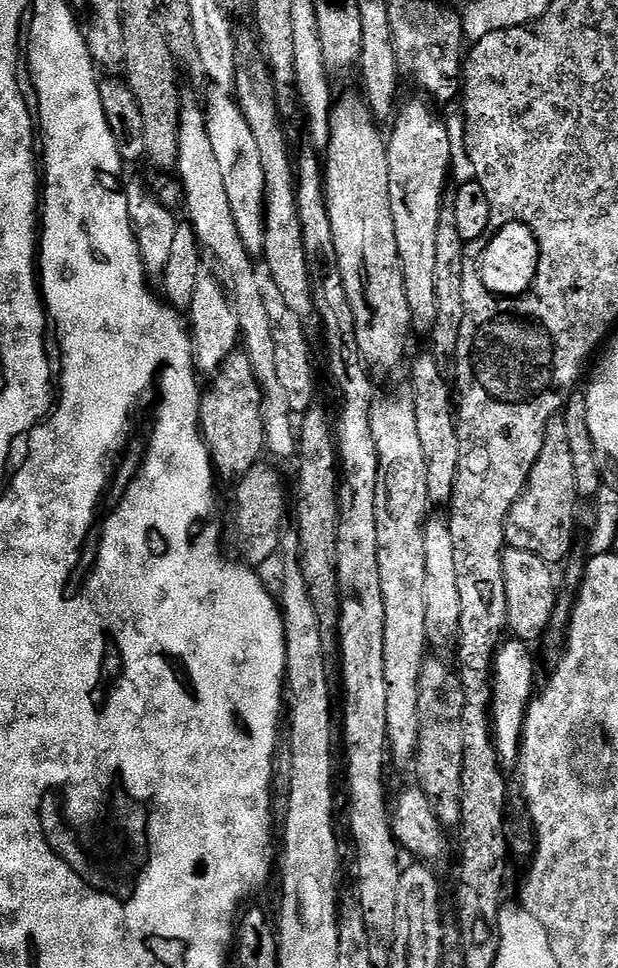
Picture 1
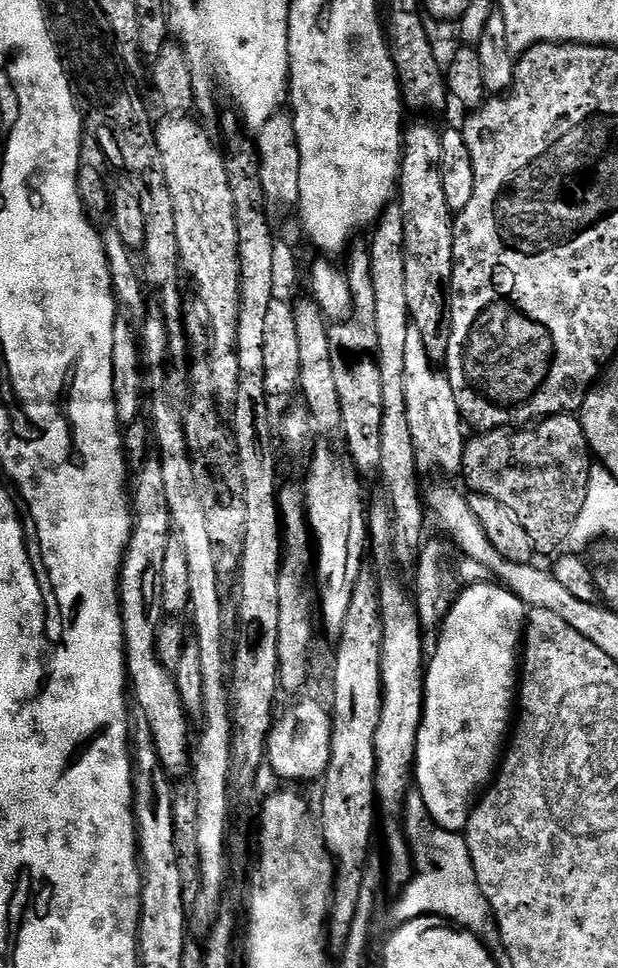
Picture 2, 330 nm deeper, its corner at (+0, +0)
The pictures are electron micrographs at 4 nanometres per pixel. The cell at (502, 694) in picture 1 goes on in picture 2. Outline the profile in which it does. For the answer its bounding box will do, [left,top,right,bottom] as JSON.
[414,583,526,833]

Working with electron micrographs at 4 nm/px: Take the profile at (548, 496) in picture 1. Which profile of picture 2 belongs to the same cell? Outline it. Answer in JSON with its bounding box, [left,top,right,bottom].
[462,414,593,557]

